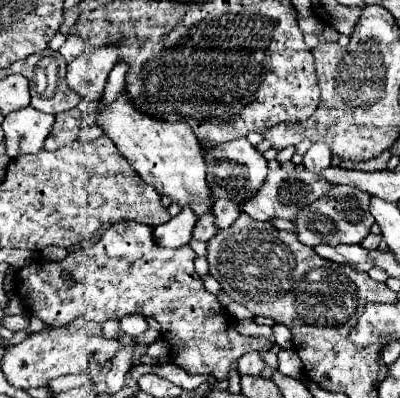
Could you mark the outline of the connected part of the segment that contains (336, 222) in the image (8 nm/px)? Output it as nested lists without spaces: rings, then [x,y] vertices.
[[[333,186],[331,192],[327,192],[327,196],[311,204],[311,208],[303,208],[299,220],[295,220],[295,226],[299,230],[299,240],[311,248],[319,244],[329,244],[329,246],[359,244],[371,232],[371,226],[375,222],[369,212],[369,200],[371,196],[359,192],[359,188]]]

